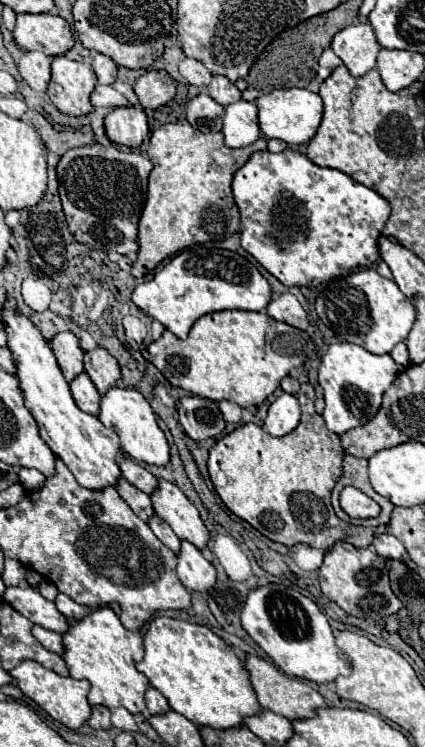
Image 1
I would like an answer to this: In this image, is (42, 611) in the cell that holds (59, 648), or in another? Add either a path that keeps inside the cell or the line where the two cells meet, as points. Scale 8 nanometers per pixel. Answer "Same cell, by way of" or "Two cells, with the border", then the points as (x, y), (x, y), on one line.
Two cells, with the border (34, 625), (41, 626), (41, 628), (45, 628), (45, 630), (52, 630), (53, 632), (58, 632), (59, 634), (63, 635)

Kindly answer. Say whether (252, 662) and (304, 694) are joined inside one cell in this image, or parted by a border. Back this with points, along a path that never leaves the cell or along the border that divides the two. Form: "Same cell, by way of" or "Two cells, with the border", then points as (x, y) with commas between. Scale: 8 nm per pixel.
Same cell, by way of (289, 689)

